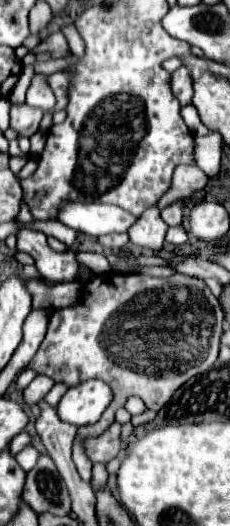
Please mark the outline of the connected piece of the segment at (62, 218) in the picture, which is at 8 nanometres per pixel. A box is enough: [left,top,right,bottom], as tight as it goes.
[58,201,136,237]

